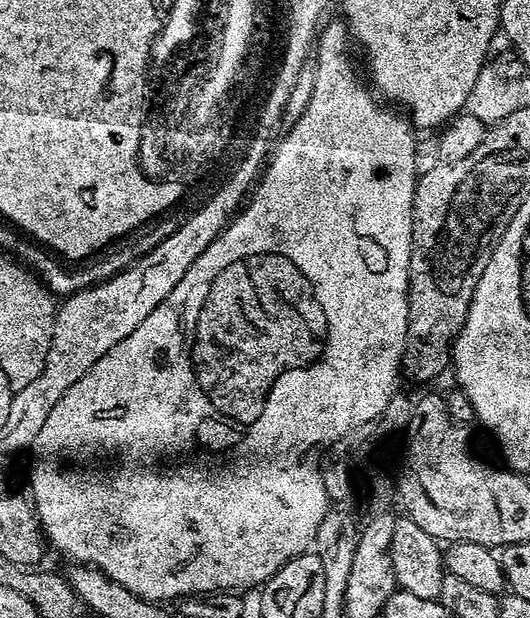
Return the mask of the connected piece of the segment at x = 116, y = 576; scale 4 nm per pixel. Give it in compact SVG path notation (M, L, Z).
M337 21L327 27L328 24L318 35L318 50L314 55L316 76L310 105L306 105L302 117L287 128L288 136L286 131L275 144L251 192L250 201L240 207L232 222L204 250L202 257L186 269L186 277L174 285L158 309L154 309L154 313L150 313L130 337L118 341L110 353L98 357L92 368L62 393L58 405L50 409L30 450L33 455L32 468L28 471L28 479L32 482L30 499L45 540L51 546L53 543L62 554L69 555L73 564L96 567L142 599L180 601L209 593L232 593L237 590L235 587L255 588L278 573L286 561L309 550L312 538L318 533L318 525L322 525L322 517L330 509L330 498L321 479L322 467L316 464L320 451L335 448L340 439L358 425L380 419L392 399L396 374L399 376L402 371L404 343L408 339L412 202L418 178L416 139L412 136L414 127L403 114L381 102L366 86L362 75L360 80L351 57L347 55L348 43L350 47L347 26Z

